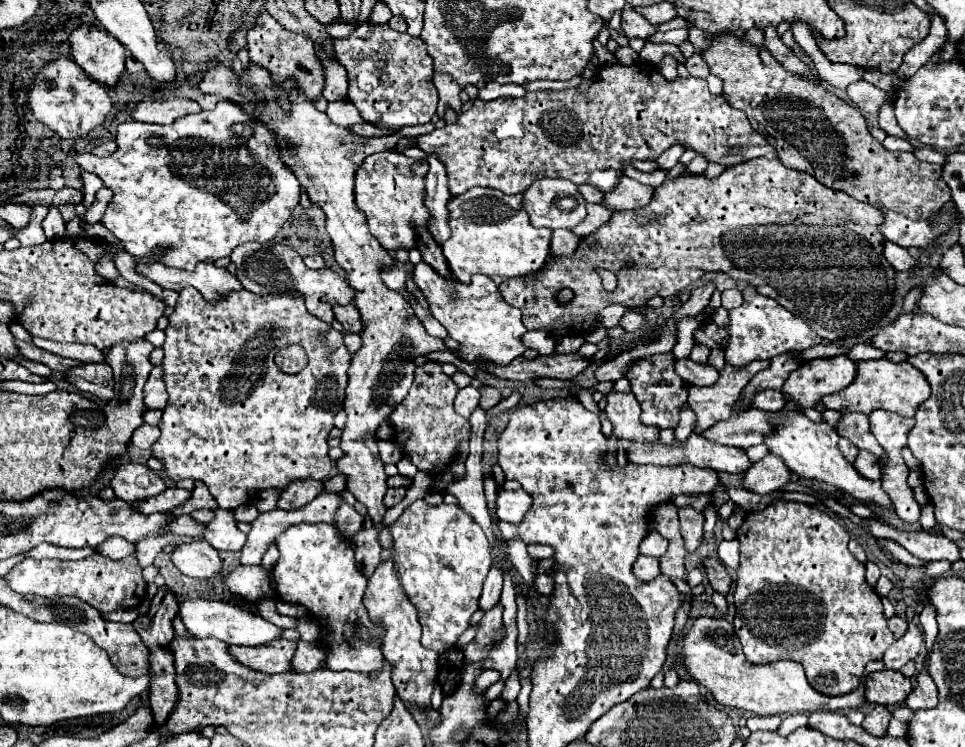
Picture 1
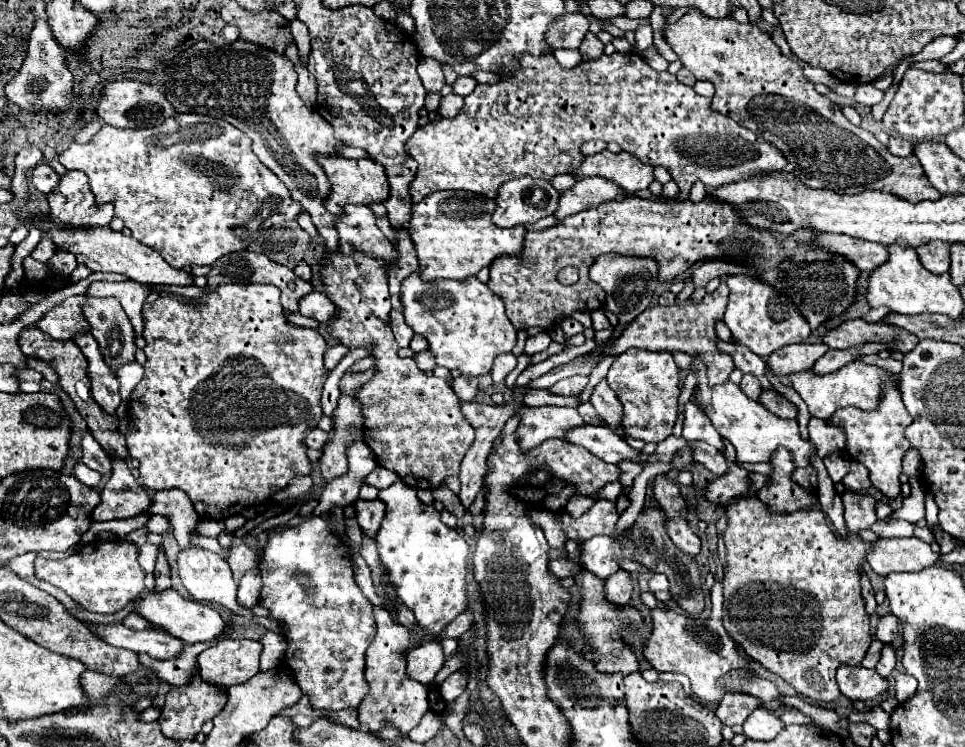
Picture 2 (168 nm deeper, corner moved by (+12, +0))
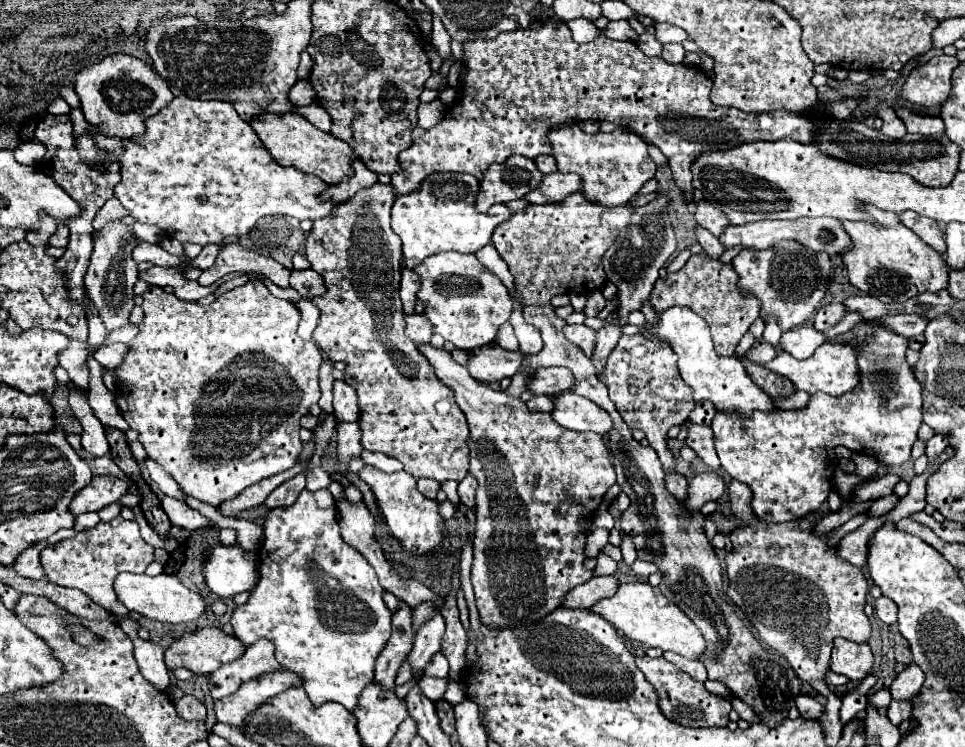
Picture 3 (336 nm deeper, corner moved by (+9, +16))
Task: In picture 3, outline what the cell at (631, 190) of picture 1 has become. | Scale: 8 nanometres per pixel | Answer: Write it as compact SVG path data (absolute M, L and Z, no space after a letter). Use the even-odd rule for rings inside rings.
M547 174L543 176L539 188L531 194L527 194L527 200L531 204L553 204L559 200L565 200L569 194L577 192L581 188L579 174Z

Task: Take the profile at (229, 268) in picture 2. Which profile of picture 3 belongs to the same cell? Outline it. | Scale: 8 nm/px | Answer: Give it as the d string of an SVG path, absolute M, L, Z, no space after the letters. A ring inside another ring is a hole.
M225 244L219 250L219 256L215 264L199 276L199 284L209 286L217 282L219 278L231 274L231 272L259 272L265 274L271 282L275 282L279 288L289 288L289 274L291 270L275 262L271 256L259 254L255 250L249 250L241 244Z

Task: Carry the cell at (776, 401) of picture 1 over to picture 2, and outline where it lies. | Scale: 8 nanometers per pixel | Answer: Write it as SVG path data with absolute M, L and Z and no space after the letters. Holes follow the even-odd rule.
M744 374L742 382L740 382L740 388L744 390L744 394L752 400L758 400L760 392L762 392L762 386L760 386L760 380L754 376L754 374Z

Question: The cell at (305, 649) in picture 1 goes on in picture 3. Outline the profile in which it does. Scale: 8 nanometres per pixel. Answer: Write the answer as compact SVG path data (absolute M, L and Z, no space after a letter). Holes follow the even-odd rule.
M285 668L265 672L257 678L243 682L239 690L231 696L217 700L215 716L219 722L225 722L229 726L243 726L245 720L251 718L263 706L263 702L293 686L303 688L303 678L295 676L295 672Z

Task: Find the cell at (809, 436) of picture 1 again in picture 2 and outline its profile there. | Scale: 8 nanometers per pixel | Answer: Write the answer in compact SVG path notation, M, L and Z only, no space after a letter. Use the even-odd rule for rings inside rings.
M700 358L692 360L690 370L698 378L698 382L696 382L698 408L712 420L718 434L736 448L738 462L770 462L772 452L778 446L784 446L792 452L794 464L798 468L806 468L810 464L810 456L816 454L816 448L812 448L810 440L800 438L796 420L784 420L784 418L778 418L776 414L768 412L762 404L758 404L756 400L750 400L740 390L740 386L730 382L730 380L724 384L718 384L718 386L710 386L708 376L706 376L706 364Z

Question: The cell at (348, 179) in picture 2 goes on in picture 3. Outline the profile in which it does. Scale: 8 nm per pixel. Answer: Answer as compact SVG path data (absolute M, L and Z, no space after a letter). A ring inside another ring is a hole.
M295 112L283 114L283 116L263 114L263 116L255 118L251 126L255 128L263 146L271 152L271 156L279 164L293 166L293 168L301 170L303 174L319 176L327 184L339 184L339 180L343 180L343 176L351 176L353 162L359 160L359 156L355 156L355 150L351 148L351 144L347 144L345 140L339 140L327 132L317 130L309 120L305 120L301 114L295 114Z

